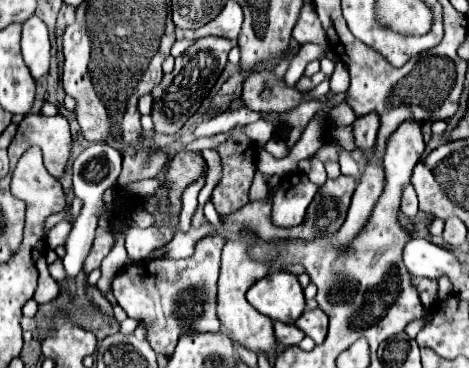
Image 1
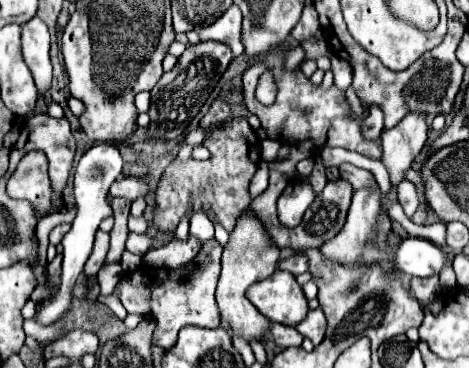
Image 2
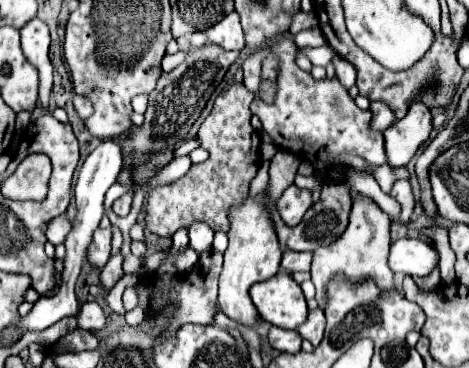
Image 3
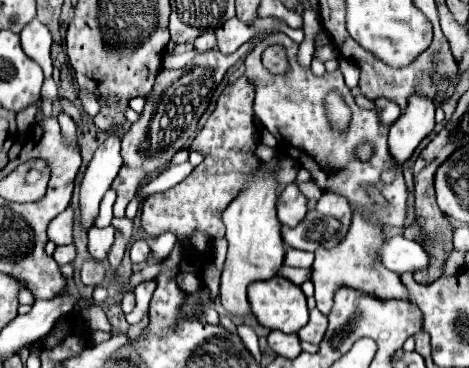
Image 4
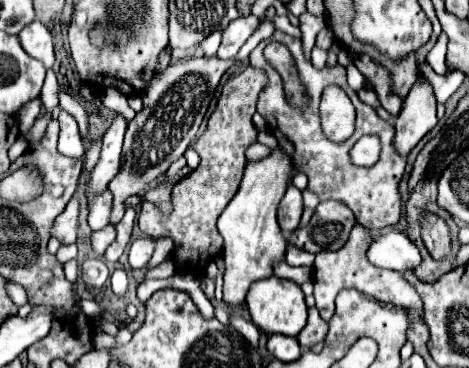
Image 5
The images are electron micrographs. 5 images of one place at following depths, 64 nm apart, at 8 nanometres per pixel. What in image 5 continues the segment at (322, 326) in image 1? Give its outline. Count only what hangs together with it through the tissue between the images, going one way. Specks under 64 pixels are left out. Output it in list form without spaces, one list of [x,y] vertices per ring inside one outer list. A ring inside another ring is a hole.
[[[316,306],[310,308],[308,310],[308,324],[298,334],[298,342],[300,342],[302,350],[310,350],[314,344],[318,344],[320,340],[324,340],[326,334],[328,334],[328,324],[320,318]]]

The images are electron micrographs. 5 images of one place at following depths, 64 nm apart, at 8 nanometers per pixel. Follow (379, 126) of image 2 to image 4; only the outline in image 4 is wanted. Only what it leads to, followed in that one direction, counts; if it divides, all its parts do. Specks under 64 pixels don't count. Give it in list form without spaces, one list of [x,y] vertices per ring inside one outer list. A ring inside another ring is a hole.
[[[378,98],[374,104],[380,108],[378,114],[380,114],[380,122],[384,122],[384,124],[392,124],[400,116],[398,104],[392,104],[392,100],[388,100],[388,98]]]

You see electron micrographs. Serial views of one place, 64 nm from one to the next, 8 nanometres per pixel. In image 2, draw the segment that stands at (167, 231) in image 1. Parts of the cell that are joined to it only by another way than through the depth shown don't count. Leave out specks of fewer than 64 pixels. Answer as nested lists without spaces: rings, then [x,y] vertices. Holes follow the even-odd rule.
[[[130,234],[126,242],[126,248],[136,256],[144,256],[150,246],[152,246],[152,240],[146,234]]]

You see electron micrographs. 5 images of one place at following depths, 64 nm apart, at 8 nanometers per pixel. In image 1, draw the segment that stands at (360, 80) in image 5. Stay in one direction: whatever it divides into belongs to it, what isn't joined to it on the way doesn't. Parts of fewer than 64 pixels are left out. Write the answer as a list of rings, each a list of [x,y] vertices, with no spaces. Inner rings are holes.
[[[340,60],[334,62],[334,74],[330,76],[330,92],[340,94],[348,90],[348,68],[344,64],[340,64]]]

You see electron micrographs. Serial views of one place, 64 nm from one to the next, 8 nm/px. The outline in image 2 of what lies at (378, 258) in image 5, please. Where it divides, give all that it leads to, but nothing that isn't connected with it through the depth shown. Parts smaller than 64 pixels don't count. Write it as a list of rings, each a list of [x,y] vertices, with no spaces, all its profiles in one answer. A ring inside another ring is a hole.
[[[406,238],[394,250],[392,264],[396,270],[410,274],[410,276],[432,276],[442,270],[446,264],[446,256],[438,246],[422,238]]]

